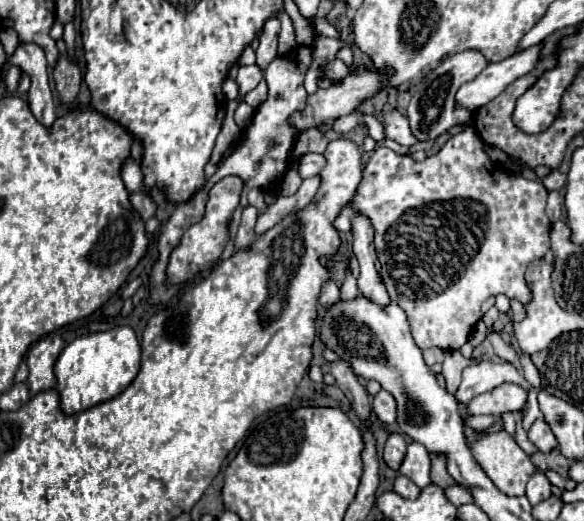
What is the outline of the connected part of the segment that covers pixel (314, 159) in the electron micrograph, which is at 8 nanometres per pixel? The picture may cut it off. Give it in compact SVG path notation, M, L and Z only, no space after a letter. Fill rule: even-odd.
M307 153L307 155L303 155L303 159L299 163L299 173L301 173L303 179L307 179L307 177L317 175L323 167L325 167L325 157L323 155Z

